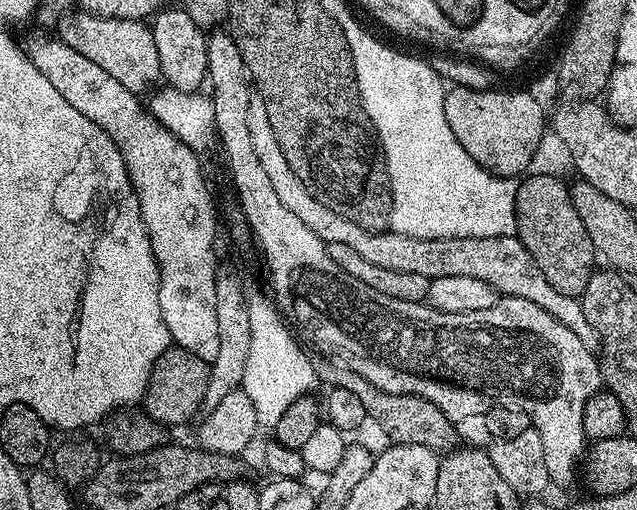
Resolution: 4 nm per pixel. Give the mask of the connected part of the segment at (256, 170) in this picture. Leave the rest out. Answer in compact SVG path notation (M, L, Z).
M215 29L207 35L207 77L205 83L208 88L211 86L209 98L215 114L215 134L218 146L223 146L223 151L227 154L227 171L231 174L231 183L235 186L236 197L239 198L236 199L237 206L245 213L245 221L249 221L254 246L257 251L259 247L260 253L263 254L263 263L267 266L267 279L271 282L272 292L270 291L270 294L273 296L273 302L279 308L279 314L293 328L294 334L304 344L312 343L319 350L319 353L338 361L342 366L353 369L353 373L365 377L365 381L369 381L369 385L394 395L421 395L433 405L437 405L437 409L441 409L441 413L445 413L445 417L452 421L467 419L470 415L482 416L492 402L492 400L490 401L491 395L508 395L511 398L508 400L531 418L532 428L541 437L541 446L545 448L545 469L549 469L551 483L559 487L569 486L575 479L575 470L578 467L580 470L581 460L585 455L585 444L588 442L587 434L583 432L585 405L589 401L589 397L596 395L604 386L601 363L596 352L585 346L581 337L577 337L577 333L573 333L573 329L561 325L561 321L557 321L557 317L545 313L545 309L541 309L541 305L533 305L533 301L525 301L521 297L513 297L512 295L499 297L489 309L477 309L473 313L445 313L426 302L397 301L397 297L385 297L385 293L377 293L377 289L365 285L365 281L357 281L357 277L349 277L349 273L345 273L345 269L341 269L341 265L337 265L337 261L333 261L333 257L327 251L327 244L319 240L317 233L313 233L313 229L308 229L306 225L301 225L300 219L294 213L289 213L289 209L285 209L285 205L281 205L280 199L277 198L277 192L273 189L272 183L269 182L269 176L265 174L265 168L257 158L257 153L249 138L249 97L253 93L253 84L247 74L245 61L241 57L241 49L237 49L235 39L226 30Z

